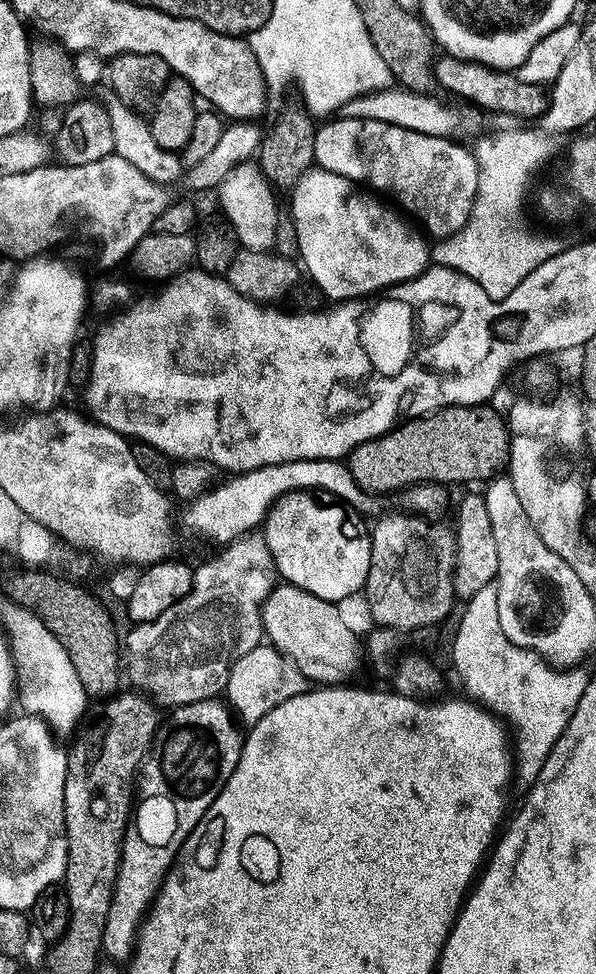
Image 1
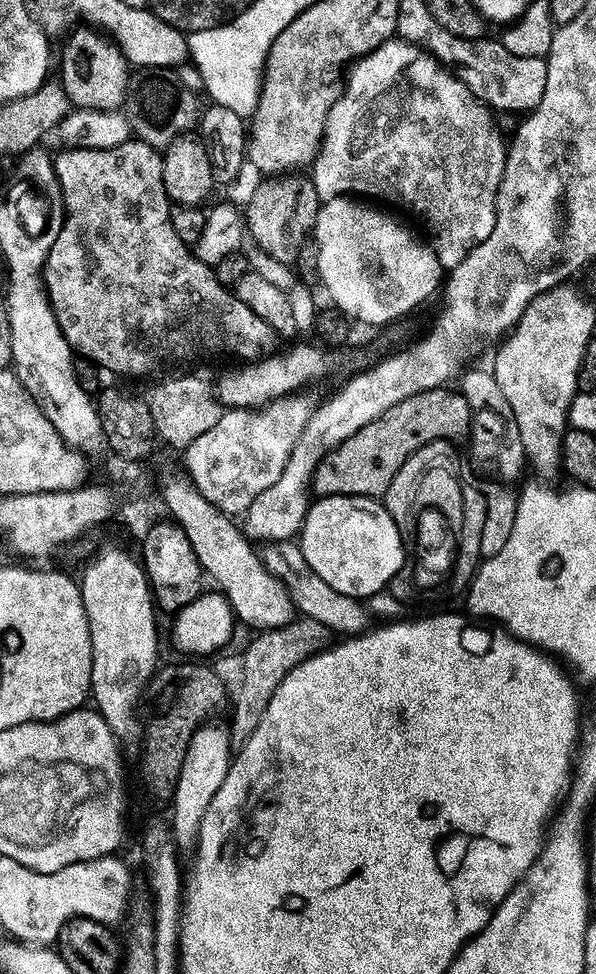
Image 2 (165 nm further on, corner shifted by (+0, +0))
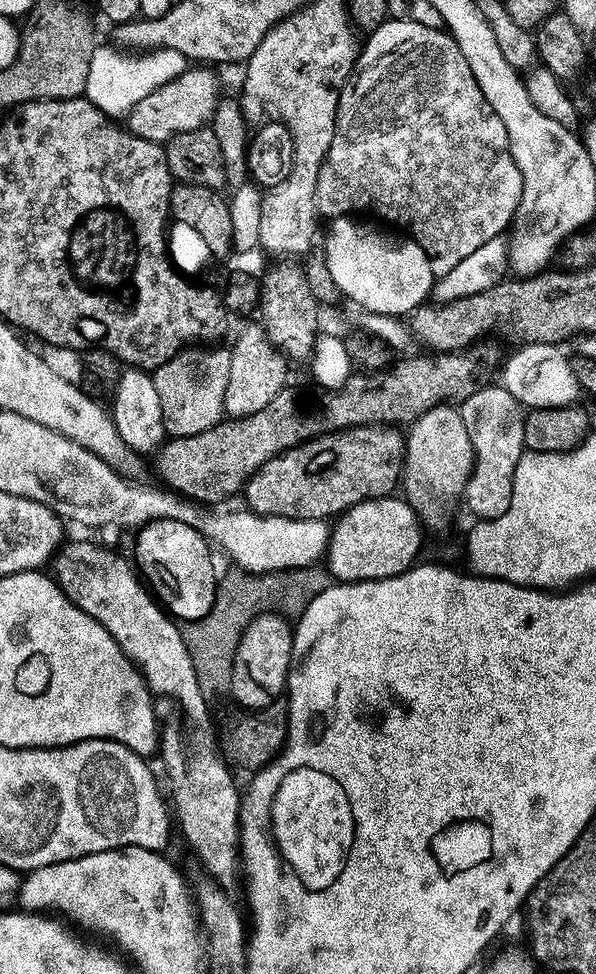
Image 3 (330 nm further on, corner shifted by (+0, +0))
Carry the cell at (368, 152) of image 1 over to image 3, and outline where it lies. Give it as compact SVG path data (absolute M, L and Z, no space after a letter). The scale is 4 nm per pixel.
M389 18L376 28L371 29L369 36L372 37L368 41L363 41L362 55L340 92L334 138L330 142L330 150L326 154L318 174L316 211L321 217L328 216L327 218L360 214L356 212L375 214L376 162L384 162L384 213L379 216L379 219L405 228L405 230L400 230L407 233L411 239L416 240L418 246L422 246L422 250L430 262L433 277L441 277L457 266L462 258L469 257L484 242L488 242L504 232L503 228L511 222L512 215L517 215L518 212L522 196L522 174L510 154L510 142L506 138L506 126L502 126L502 118L498 118L498 114L494 114L490 102L486 102L482 90L478 90L478 82L474 82L474 74L470 74L470 66L466 66L466 58L462 54L462 50L458 50L458 42L454 42L454 38L448 35L447 31L422 26L413 20Z

